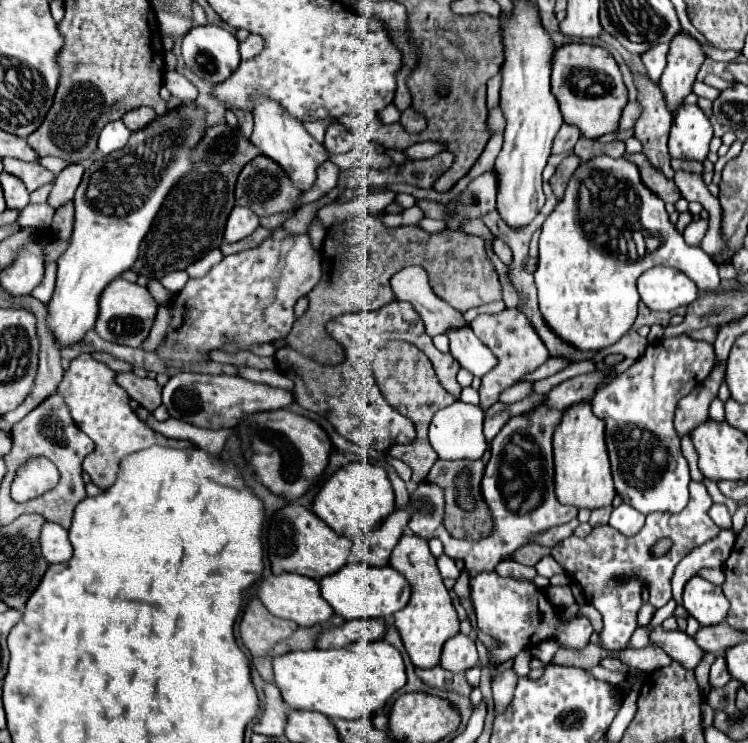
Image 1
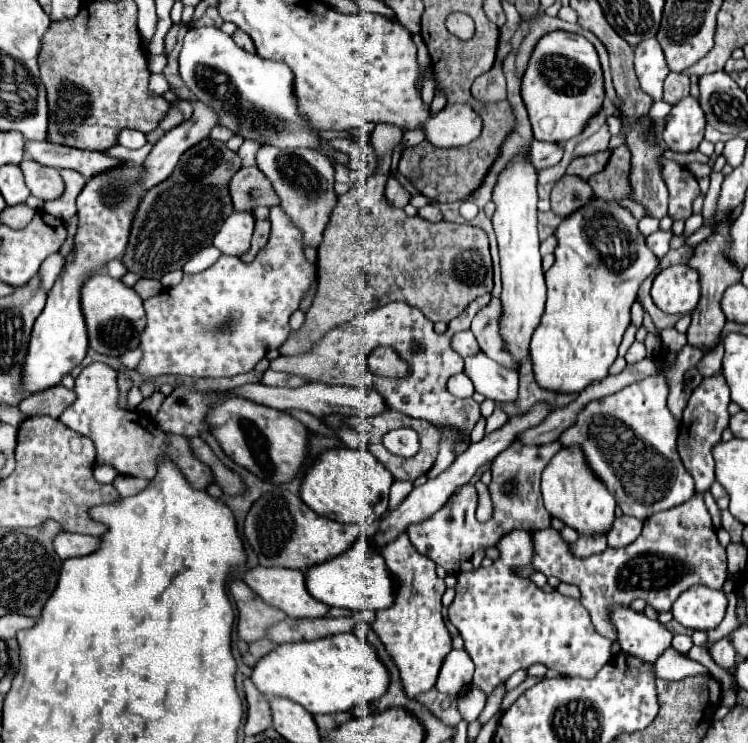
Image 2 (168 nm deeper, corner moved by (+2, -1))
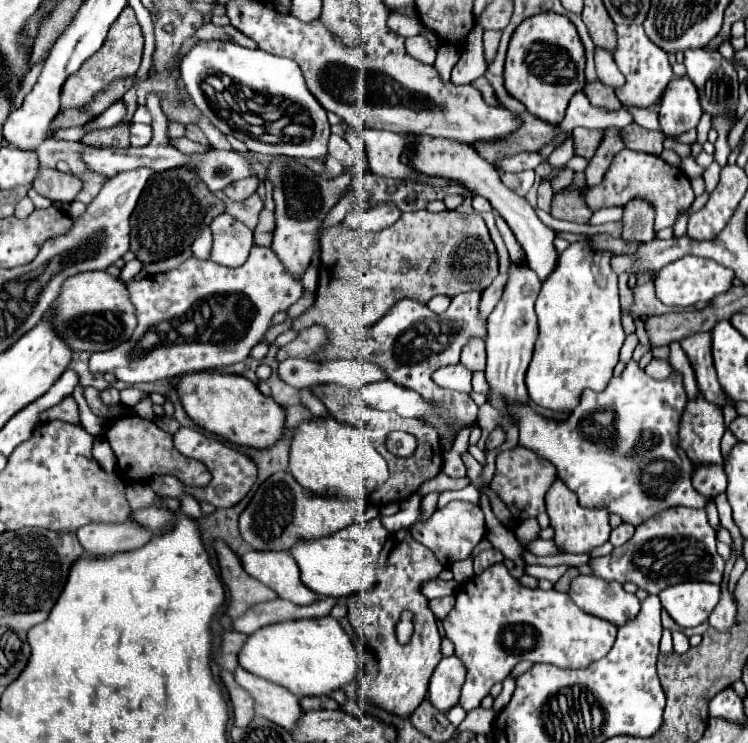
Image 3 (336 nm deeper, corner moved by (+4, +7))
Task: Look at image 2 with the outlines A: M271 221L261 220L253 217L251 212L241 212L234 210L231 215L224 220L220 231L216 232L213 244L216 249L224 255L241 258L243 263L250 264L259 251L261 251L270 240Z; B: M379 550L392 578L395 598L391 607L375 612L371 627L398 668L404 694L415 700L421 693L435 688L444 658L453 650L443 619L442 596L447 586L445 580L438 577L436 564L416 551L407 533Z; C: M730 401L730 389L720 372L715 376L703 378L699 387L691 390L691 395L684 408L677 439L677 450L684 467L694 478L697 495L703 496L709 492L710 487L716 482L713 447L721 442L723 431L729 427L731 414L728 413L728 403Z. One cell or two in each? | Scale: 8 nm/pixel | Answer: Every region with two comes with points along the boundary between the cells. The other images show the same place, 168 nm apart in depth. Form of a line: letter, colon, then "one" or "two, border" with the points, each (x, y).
A: two, border (255, 220), (250, 239), (250, 248), (241, 258)
B: one
C: one

